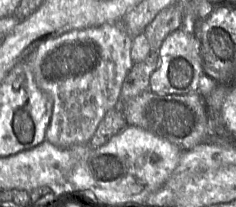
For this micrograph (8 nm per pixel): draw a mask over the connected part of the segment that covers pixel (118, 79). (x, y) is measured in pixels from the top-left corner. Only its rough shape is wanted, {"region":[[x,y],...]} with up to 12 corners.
{"region":[[124,27],[35,44],[24,59],[52,98],[45,140],[88,144],[133,66]]}

